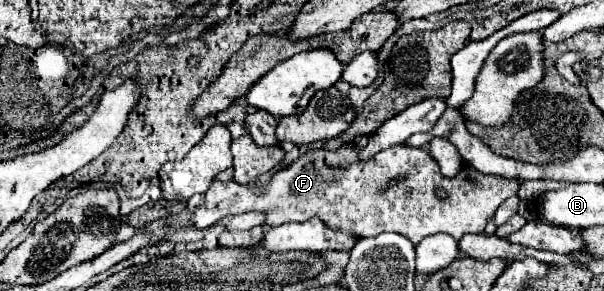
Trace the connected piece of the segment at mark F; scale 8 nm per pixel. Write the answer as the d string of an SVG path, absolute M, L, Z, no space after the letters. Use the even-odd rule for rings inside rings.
M359 142L343 144L341 148L335 150L335 158L327 158L327 150L307 150L301 158L297 158L291 166L273 170L271 178L267 182L253 182L253 184L237 184L235 180L221 182L213 180L209 190L205 192L205 202L197 206L191 216L189 216L189 226L203 230L209 228L211 224L219 222L225 216L231 214L243 214L243 212L263 212L265 214L265 224L267 226L281 226L285 222L305 222L313 216L323 220L323 224L331 230L341 230L341 232L353 232L357 238L365 236L377 236L381 232L397 232L407 236L413 244L419 244L425 236L431 234L451 234L455 240L461 240L465 234L481 234L487 220L493 216L497 206L511 198L517 196L521 188L521 180L515 178L503 178L503 176L493 176L493 174L481 174L477 172L471 164L463 164L457 176L445 178L441 170L437 168L437 162L425 148L413 148L407 144L397 144L387 150L377 152L369 160L359 158ZM411 190L415 194L413 200L405 200L403 192ZM437 190L445 190L445 198L437 196Z

